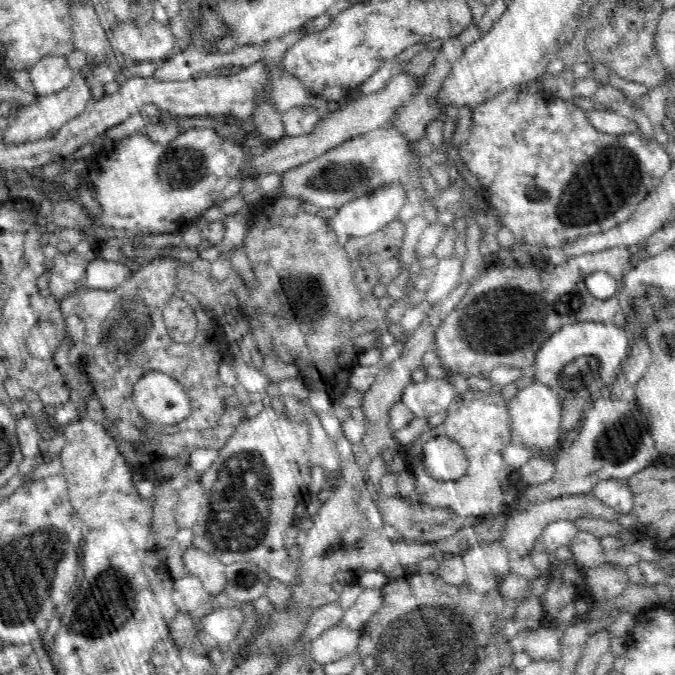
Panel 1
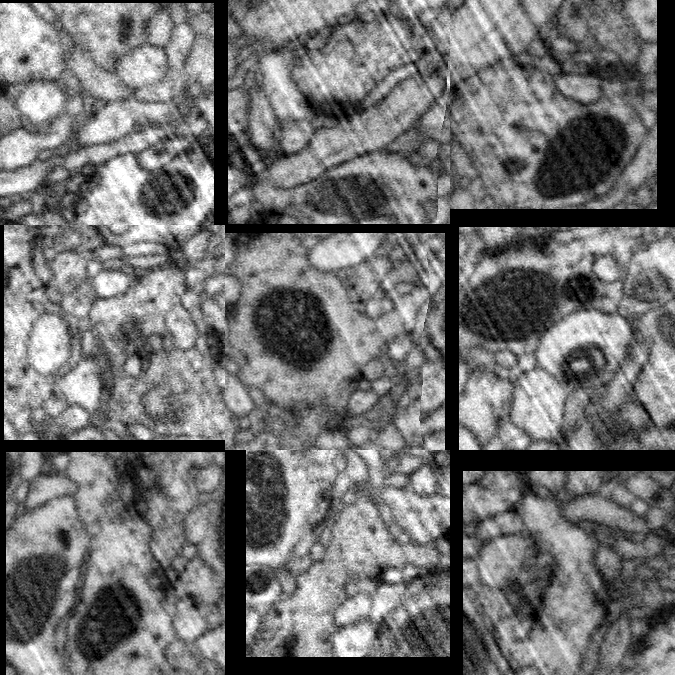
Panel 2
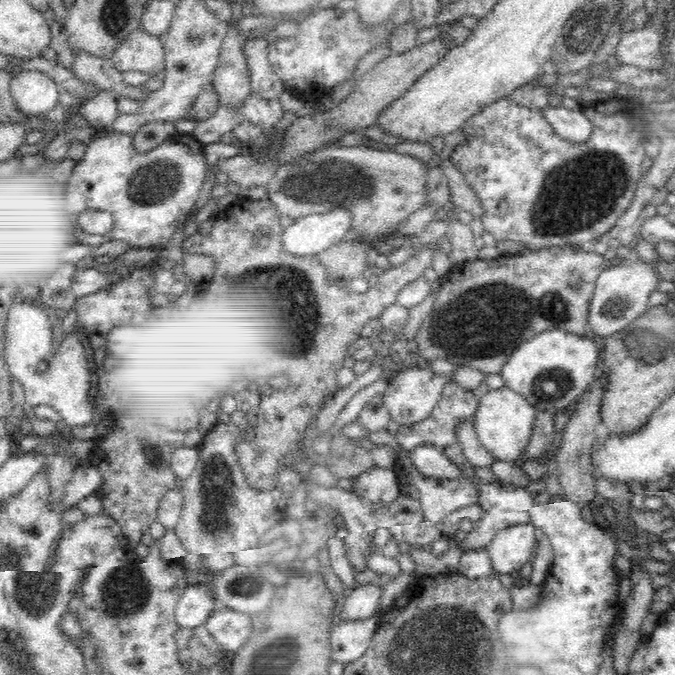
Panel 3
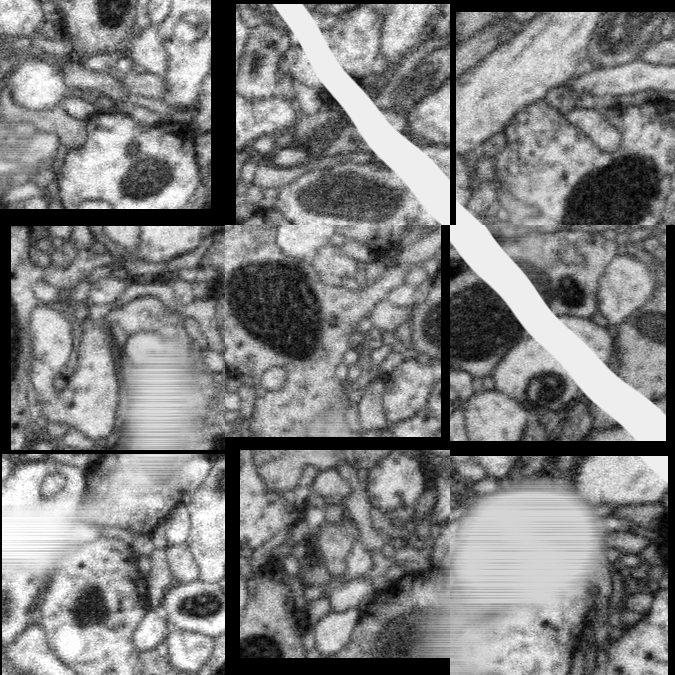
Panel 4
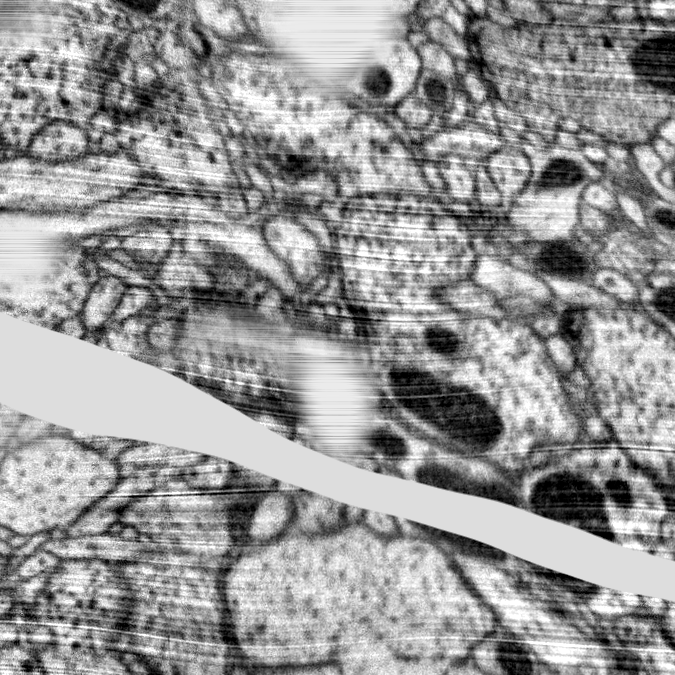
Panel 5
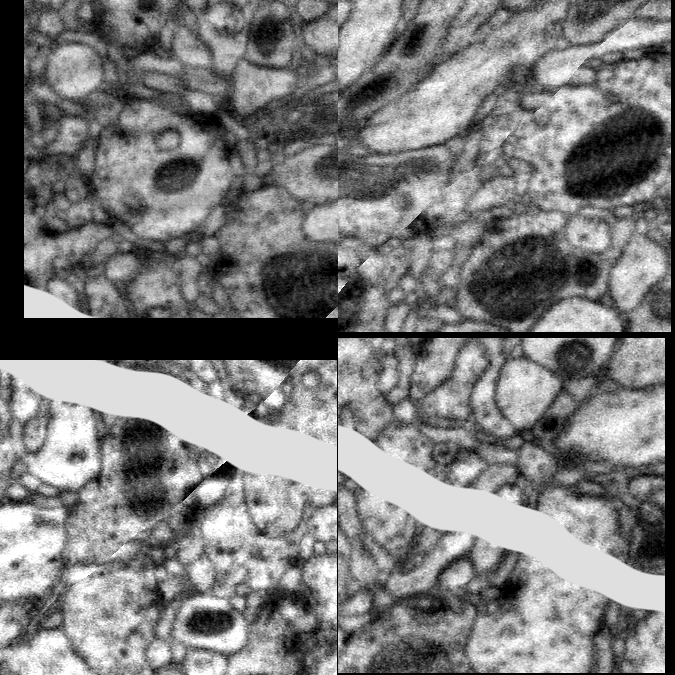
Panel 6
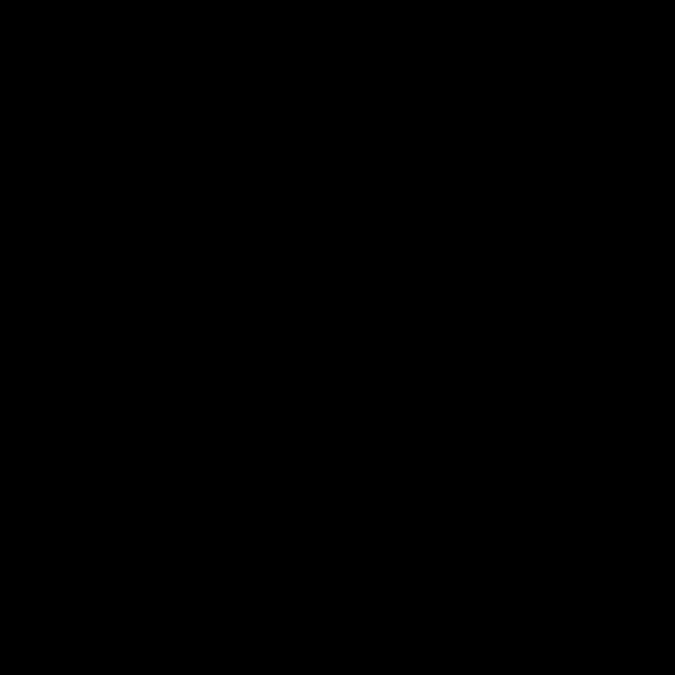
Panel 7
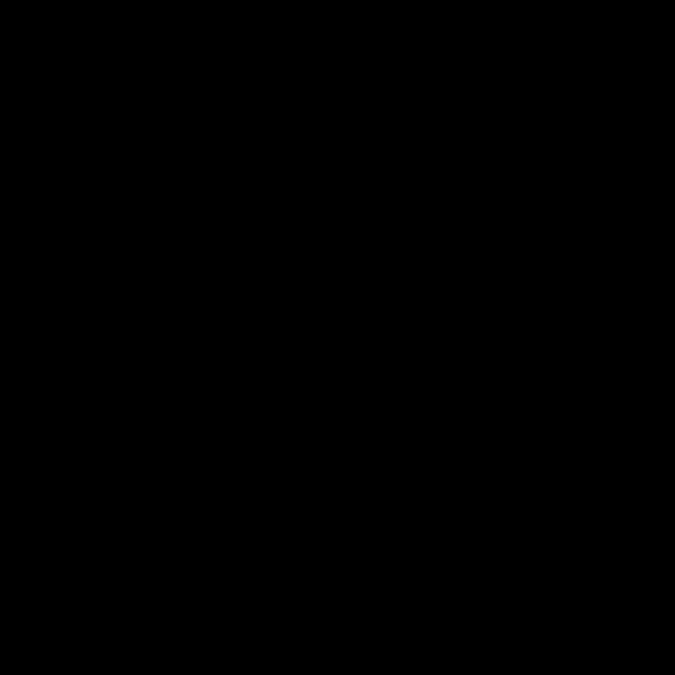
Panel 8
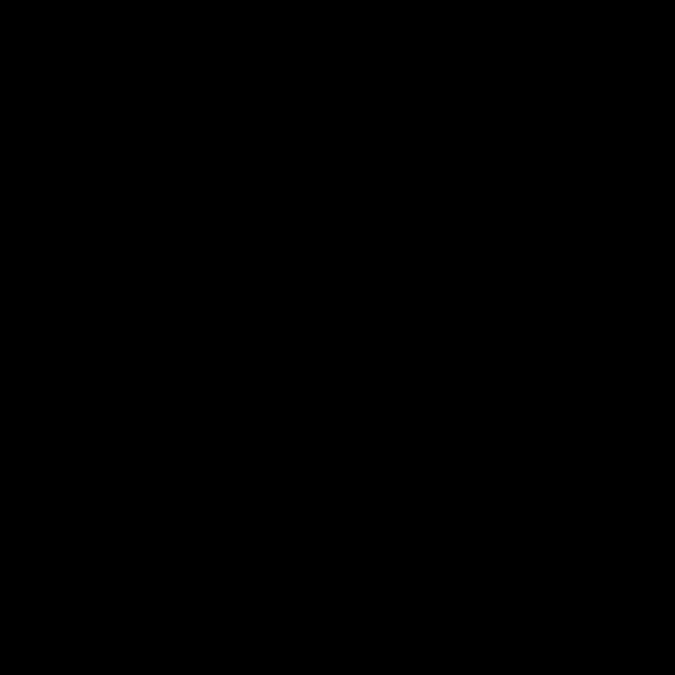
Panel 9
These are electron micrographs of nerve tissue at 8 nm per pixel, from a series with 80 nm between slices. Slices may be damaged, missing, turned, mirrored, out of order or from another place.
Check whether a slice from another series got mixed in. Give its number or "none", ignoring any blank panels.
5

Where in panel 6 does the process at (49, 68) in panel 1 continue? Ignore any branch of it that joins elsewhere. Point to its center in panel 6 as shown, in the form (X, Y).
(72, 70)

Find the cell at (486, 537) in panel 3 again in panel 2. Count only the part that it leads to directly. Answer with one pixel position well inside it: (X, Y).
(508, 523)

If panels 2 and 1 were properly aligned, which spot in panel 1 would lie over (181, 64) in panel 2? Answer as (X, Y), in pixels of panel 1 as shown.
(192, 44)

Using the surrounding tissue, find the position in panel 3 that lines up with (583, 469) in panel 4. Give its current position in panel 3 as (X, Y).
(585, 454)

